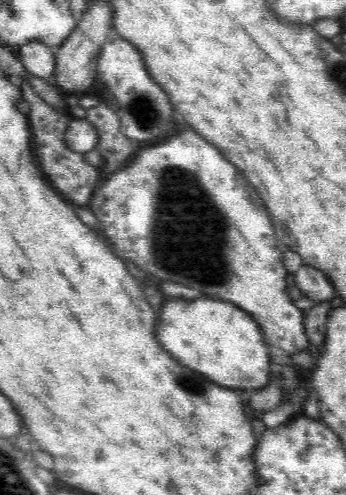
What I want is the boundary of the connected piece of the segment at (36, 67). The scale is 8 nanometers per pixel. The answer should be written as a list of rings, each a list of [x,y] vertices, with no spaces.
[[[28,40],[28,43],[16,51],[19,61],[31,75],[49,80],[55,70],[56,48],[41,43],[41,40]]]

